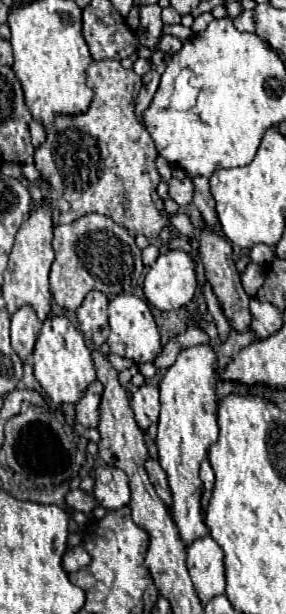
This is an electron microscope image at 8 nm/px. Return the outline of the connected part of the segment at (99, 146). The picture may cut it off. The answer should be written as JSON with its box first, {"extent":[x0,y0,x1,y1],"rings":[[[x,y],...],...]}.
{"extent":[29,60,165,240],"rings":[[[101,60],[101,62],[93,62],[87,68],[87,84],[91,84],[91,88],[95,90],[89,112],[79,116],[57,116],[53,128],[47,130],[47,140],[43,142],[43,146],[35,150],[35,166],[41,174],[41,180],[47,182],[47,186],[29,186],[33,206],[37,210],[43,200],[49,202],[49,206],[53,208],[55,226],[71,224],[73,220],[95,212],[109,216],[115,224],[125,228],[133,238],[139,234],[143,234],[147,240],[157,238],[161,228],[165,226],[165,220],[155,208],[151,198],[153,190],[161,182],[155,168],[157,150],[149,132],[135,116],[135,100],[143,86],[141,76],[137,76],[133,70],[125,70],[117,60]]]}

